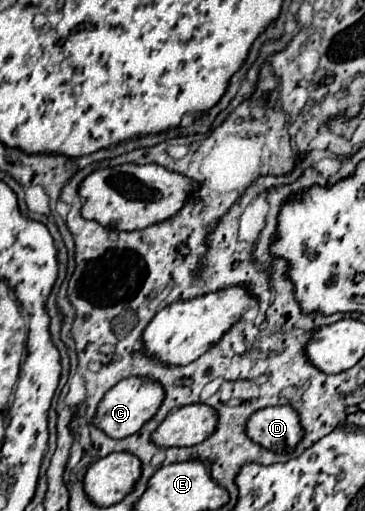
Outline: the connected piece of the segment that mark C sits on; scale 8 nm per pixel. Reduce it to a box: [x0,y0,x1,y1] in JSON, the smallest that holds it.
[92,377,164,439]

